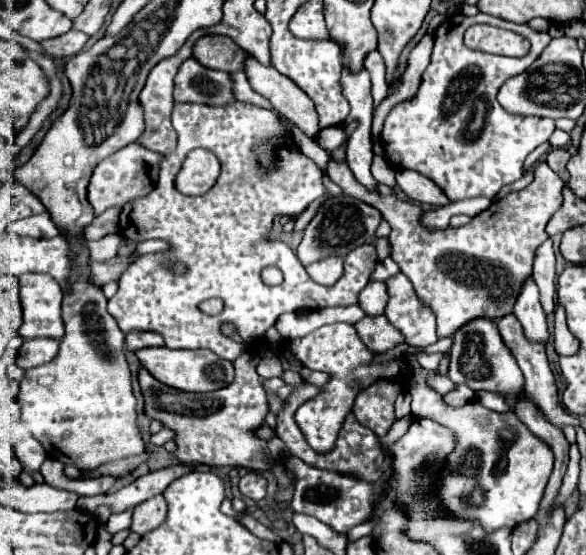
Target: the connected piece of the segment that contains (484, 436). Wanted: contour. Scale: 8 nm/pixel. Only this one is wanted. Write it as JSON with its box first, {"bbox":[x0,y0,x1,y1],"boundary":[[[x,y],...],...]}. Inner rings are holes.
{"bbox":[411,368,553,532],"boundary":[[[420,368],[415,372],[417,386],[411,390],[411,396],[413,396],[411,414],[417,418],[429,416],[435,422],[451,428],[451,432],[455,434],[457,448],[453,450],[453,454],[449,454],[449,462],[447,462],[447,468],[443,474],[441,502],[457,518],[479,520],[487,532],[503,528],[503,526],[517,526],[525,520],[531,520],[539,510],[539,502],[545,492],[545,484],[549,482],[549,476],[553,472],[551,448],[545,442],[537,440],[537,436],[533,436],[533,432],[529,432],[529,428],[525,428],[525,424],[521,424],[521,420],[517,420],[515,410],[495,412],[495,410],[489,410],[483,404],[475,404],[475,402],[465,404],[463,408],[443,406],[441,394],[425,384],[425,380],[435,374],[439,374],[438,370],[429,371]]]}

